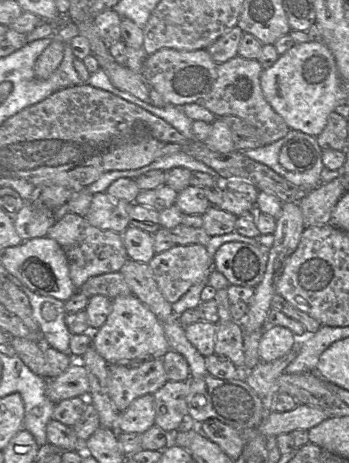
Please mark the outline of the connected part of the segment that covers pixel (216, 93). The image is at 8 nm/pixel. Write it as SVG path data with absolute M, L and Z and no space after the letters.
M239 55L217 64L216 78L210 90L197 102L216 117L237 116L254 126L263 140L263 145L271 144L289 132L290 127L270 106L260 86L262 66L256 59L245 59Z

